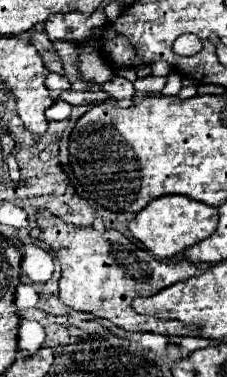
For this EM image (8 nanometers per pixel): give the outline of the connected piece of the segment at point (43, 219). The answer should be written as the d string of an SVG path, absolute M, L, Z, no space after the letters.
M38 210L36 226L30 230L34 240L46 242L54 256L62 264L60 278L60 300L74 308L92 312L96 318L112 320L116 326L130 332L158 332L158 334L178 334L194 336L194 328L184 326L174 320L158 320L154 316L140 316L132 310L130 302L136 296L152 296L178 280L188 280L196 274L196 266L188 260L180 264L168 264L154 258L146 248L128 240L118 230L98 232L90 226L66 224L48 210Z

